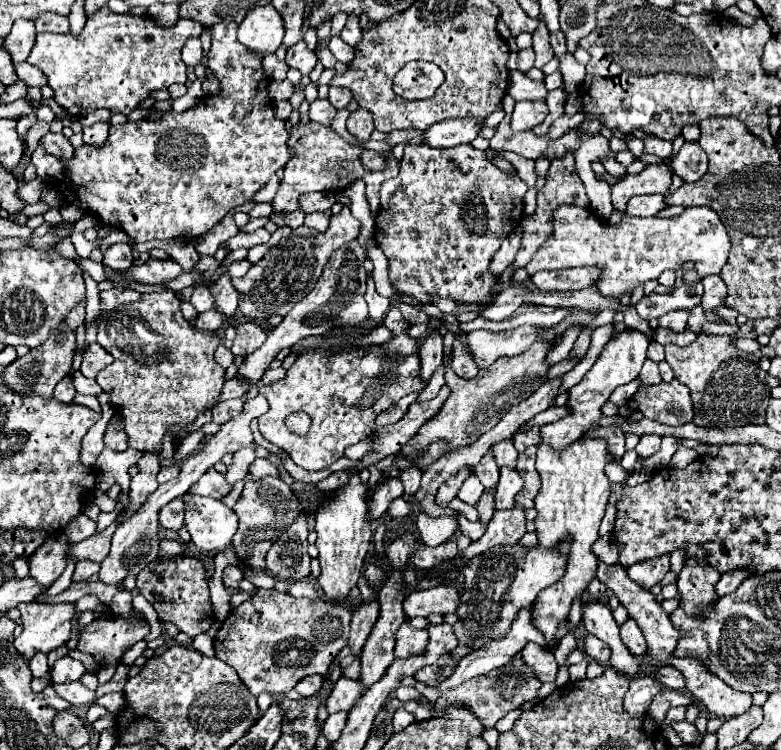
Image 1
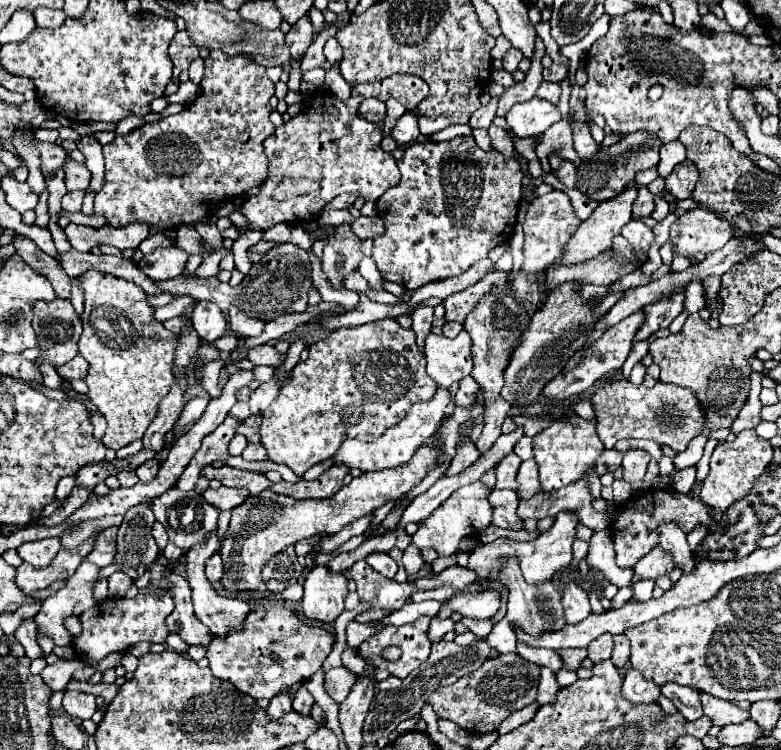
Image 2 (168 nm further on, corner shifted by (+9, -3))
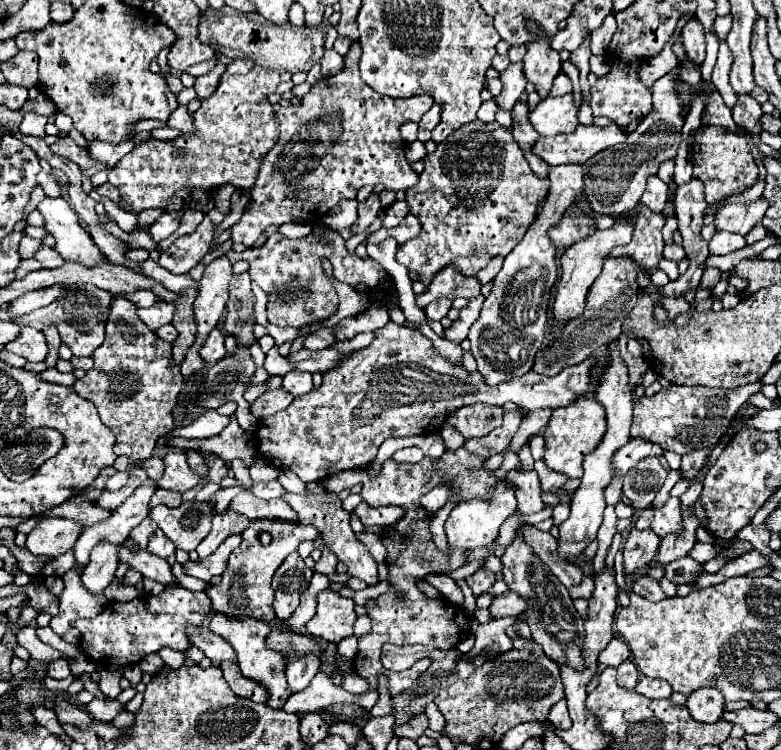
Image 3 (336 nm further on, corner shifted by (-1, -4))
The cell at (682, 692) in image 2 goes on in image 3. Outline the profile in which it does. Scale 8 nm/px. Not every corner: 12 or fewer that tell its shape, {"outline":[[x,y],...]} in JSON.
{"outline":[[716,688],[688,696],[686,708],[698,722],[716,722],[724,698]]}

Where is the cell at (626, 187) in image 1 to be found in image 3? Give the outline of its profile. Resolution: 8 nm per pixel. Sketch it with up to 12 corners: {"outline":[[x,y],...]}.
{"outline":[[632,218],[570,246],[560,256],[554,324],[584,312],[604,256],[628,244]]}

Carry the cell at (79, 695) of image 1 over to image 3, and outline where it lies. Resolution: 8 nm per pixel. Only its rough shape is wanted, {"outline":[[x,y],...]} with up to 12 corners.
{"outline":[[94,698],[86,712],[98,722],[112,722],[124,704]]}

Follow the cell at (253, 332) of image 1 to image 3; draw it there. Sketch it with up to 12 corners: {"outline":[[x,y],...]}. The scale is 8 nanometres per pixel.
{"outline":[[300,348],[286,358],[298,370],[326,372],[344,354]]}

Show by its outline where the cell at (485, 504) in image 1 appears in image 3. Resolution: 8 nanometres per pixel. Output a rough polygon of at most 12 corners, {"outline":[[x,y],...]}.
{"outline":[[550,408],[530,412],[522,420],[508,452],[520,448],[548,424]]}

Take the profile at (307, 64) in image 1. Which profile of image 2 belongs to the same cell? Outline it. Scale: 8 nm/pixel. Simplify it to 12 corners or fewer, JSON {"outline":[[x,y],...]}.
{"outline":[[302,17],[286,33],[290,53],[294,55],[284,73],[292,63],[306,53],[314,31],[308,17]]}

